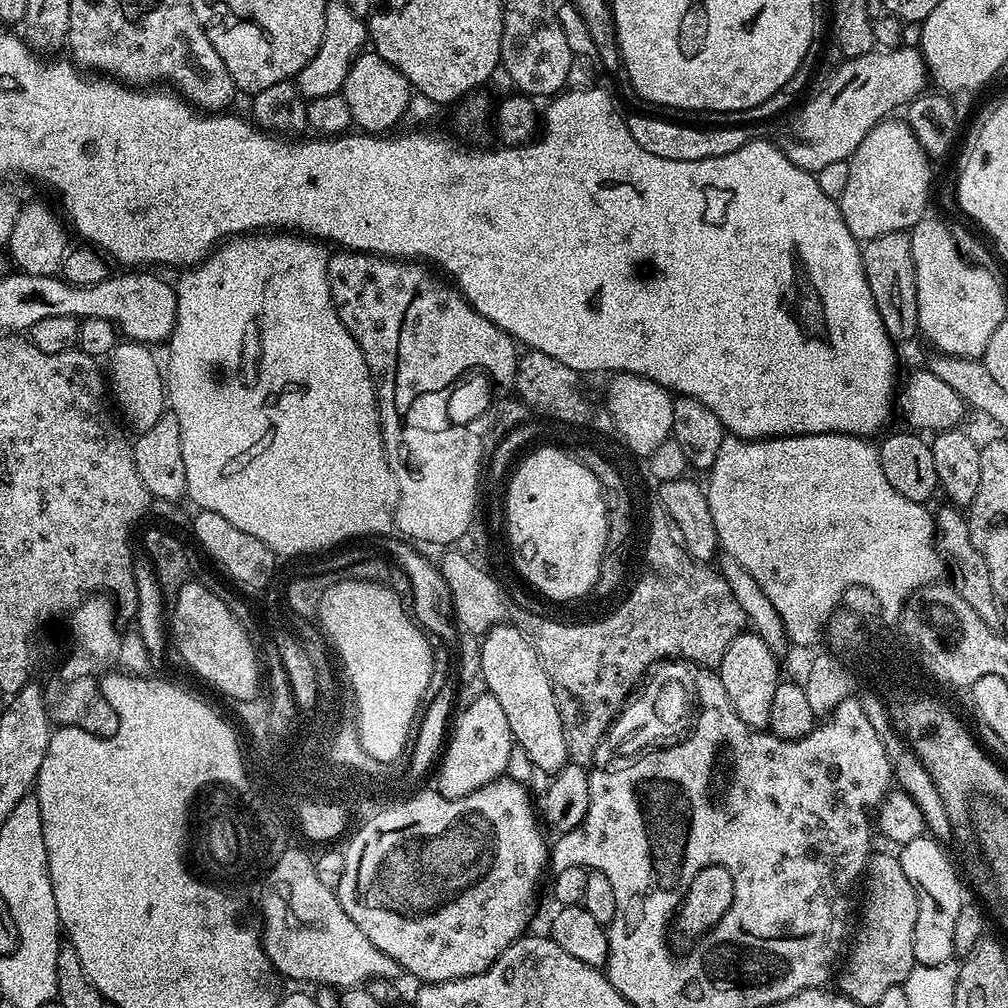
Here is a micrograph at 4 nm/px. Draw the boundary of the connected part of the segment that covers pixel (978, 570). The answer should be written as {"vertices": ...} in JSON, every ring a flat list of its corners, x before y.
{"vertices":[[947,506,948,508,935,509,934,519,936,522,936,547,939,548,941,557,947,571,952,572,950,583,962,594,963,600,973,606,975,613,986,622,986,626,999,629,1000,611,1002,605,996,599,996,591,990,582,990,570,986,567,986,558,978,554,978,546,970,538,970,526,967,515,959,507]]}

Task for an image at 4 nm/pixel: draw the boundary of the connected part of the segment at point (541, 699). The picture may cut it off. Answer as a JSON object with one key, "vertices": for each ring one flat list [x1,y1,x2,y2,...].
{"vertices":[[511,622,495,624,489,632,484,633,480,641,482,650,482,674,486,678,487,695,498,698,502,711,506,714,506,722,510,722,512,739,524,752,528,752,528,760,536,768,547,774,555,774,569,763,568,743,559,717,558,706,555,704,554,690,551,689,550,678,539,660,535,646,523,636]]}

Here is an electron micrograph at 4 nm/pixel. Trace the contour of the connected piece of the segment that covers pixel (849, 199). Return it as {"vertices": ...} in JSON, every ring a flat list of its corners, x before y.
{"vertices":[[885,118,875,124,848,160,850,178,838,203,850,234,861,242,873,240,882,234,910,230,926,216,924,207,928,204,928,191,932,188,932,168,928,165,931,164,930,158,922,150,918,138,914,138,907,122,896,119]]}

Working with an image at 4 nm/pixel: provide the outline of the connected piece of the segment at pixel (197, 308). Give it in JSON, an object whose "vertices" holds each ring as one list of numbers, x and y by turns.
{"vertices":[[245,234,221,243,213,251,212,255,206,257,201,264,189,267,181,275,185,276,180,281,175,281,174,284,176,301,178,302,178,314,176,315,174,330,166,344,166,349,168,348,168,364,166,360,166,404,178,418,178,430,182,430,182,462,186,462,187,499,189,501,192,499,197,504,195,506,197,509,213,512,214,514,222,514,222,518,226,518,226,522,234,522,234,526,238,526,238,530,244,531,245,534,251,534,253,538,258,538,258,542,262,542,280,558,284,558,284,556,295,558,305,555,307,552,332,550,345,542,351,541,353,539,351,536,376,536,379,532,393,531,396,519,396,504,400,500,400,491,396,485,394,474,390,470,390,462,384,449,384,431,380,429,380,409,376,399,376,382,372,379,372,372,368,368,368,363,358,346,358,342,350,334,350,330,346,330,342,318,338,318,336,313,336,307,330,294,330,282,328,281,328,258,330,252,329,249,326,250,323,247,327,248,323,243,317,242,312,238,305,238,300,234]]}

